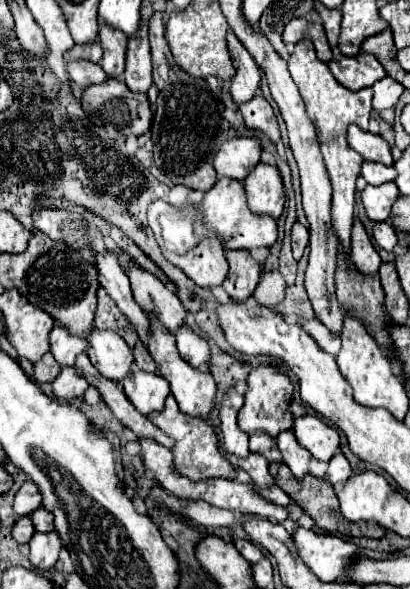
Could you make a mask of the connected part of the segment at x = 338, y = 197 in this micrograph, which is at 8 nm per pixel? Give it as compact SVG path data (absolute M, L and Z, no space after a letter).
M308 39L296 43L294 53L288 59L288 71L300 91L300 97L306 105L306 113L312 119L312 125L318 131L320 151L326 163L326 171L332 183L332 231L336 235L338 245L342 247L344 259L350 265L350 241L352 241L352 223L354 223L354 193L356 193L356 179L360 175L362 157L352 151L346 143L346 129L348 125L368 127L370 111L372 111L372 89L366 87L362 91L350 91L342 87L330 73L328 65L324 65Z

